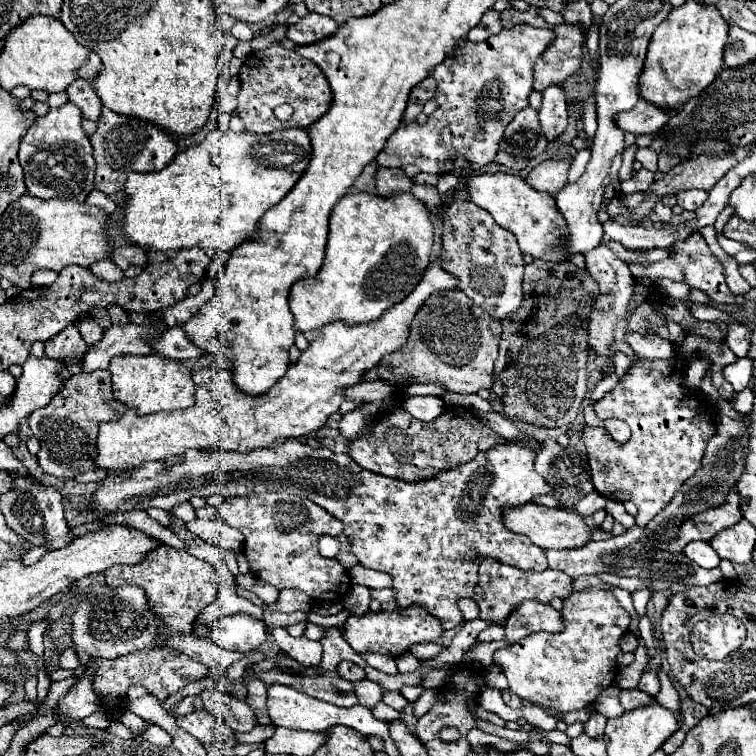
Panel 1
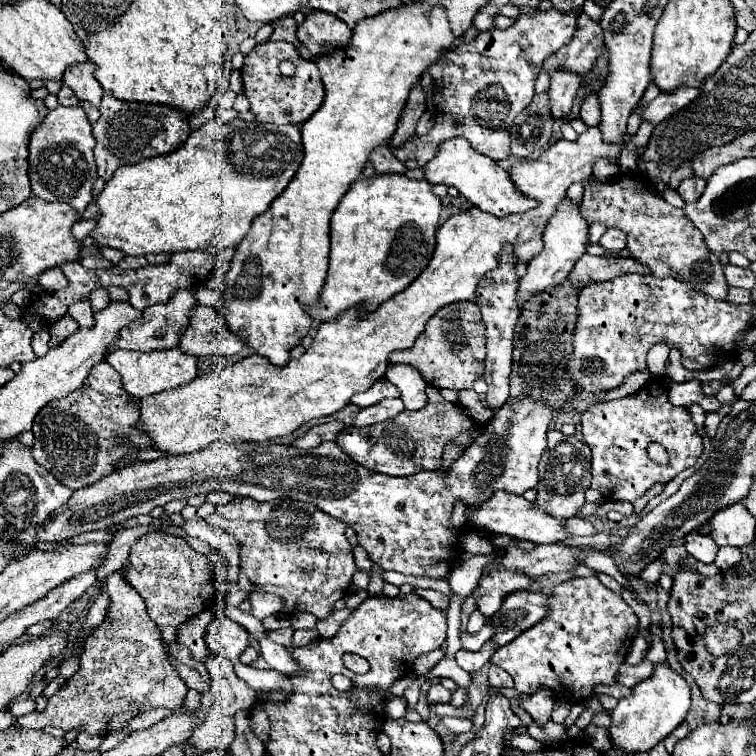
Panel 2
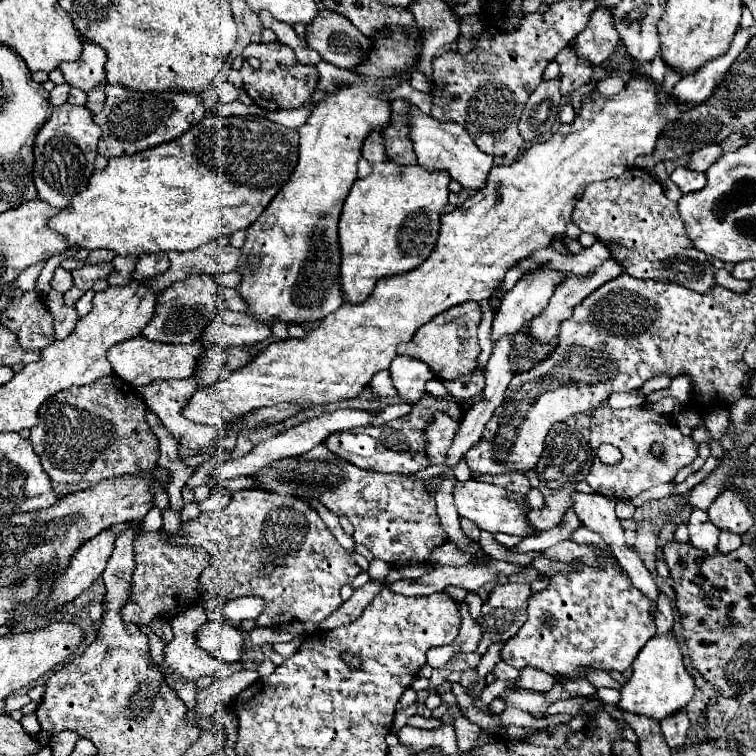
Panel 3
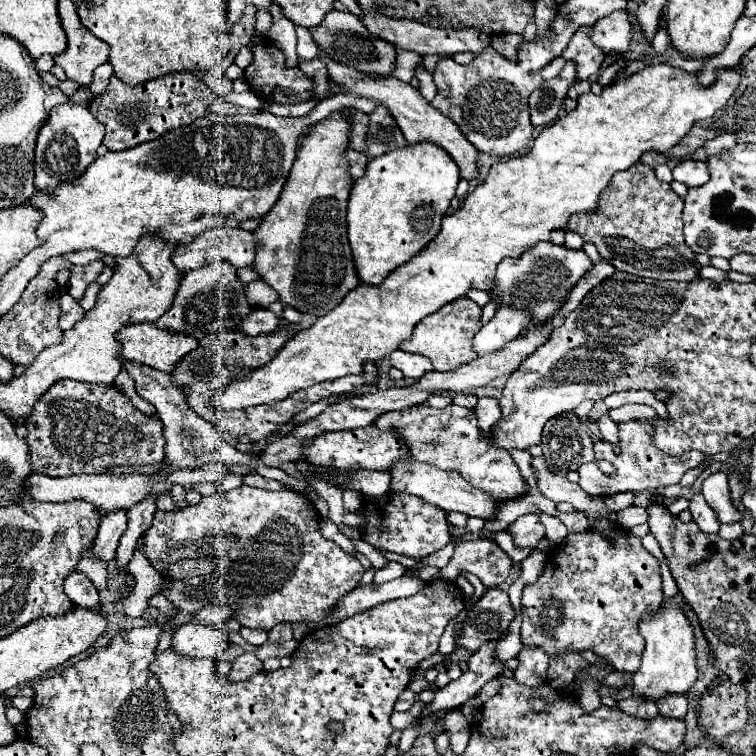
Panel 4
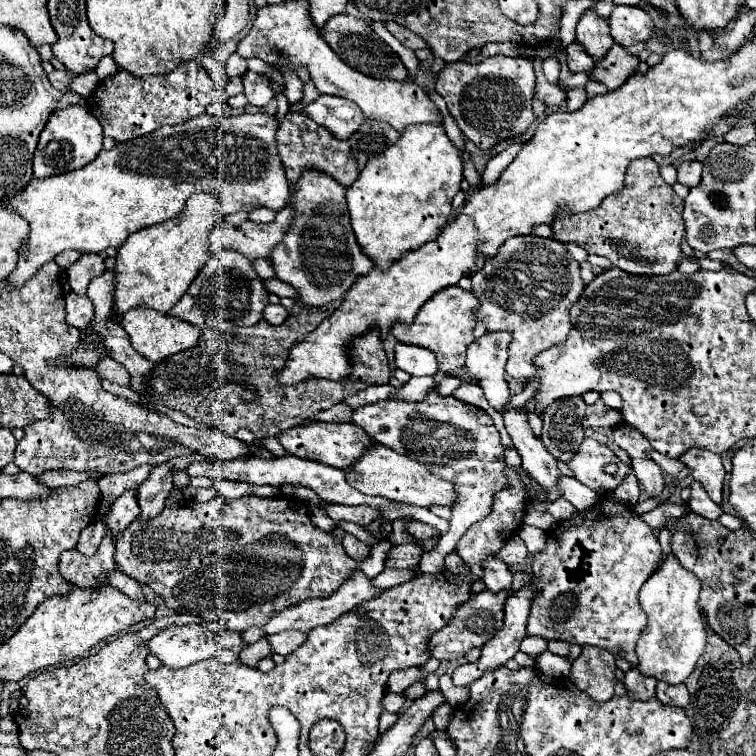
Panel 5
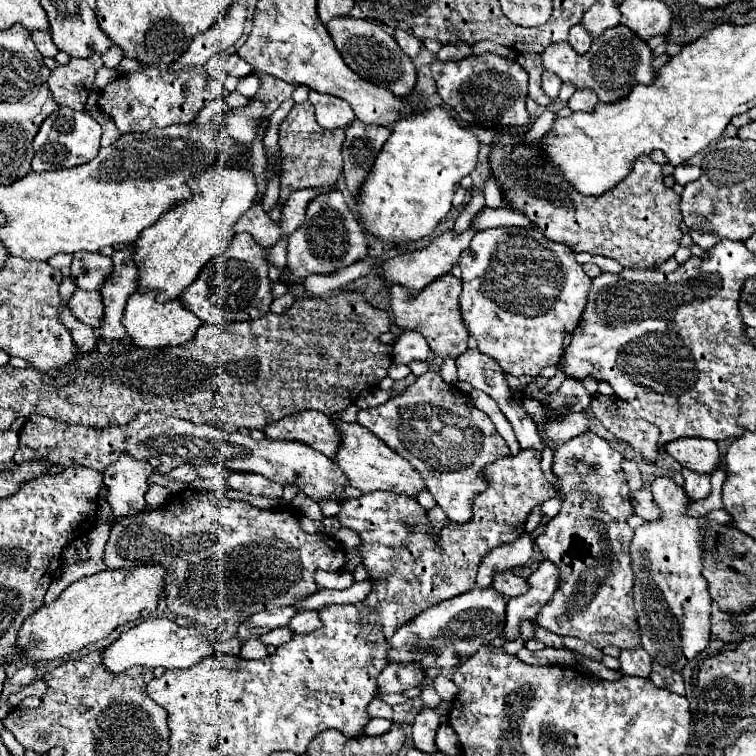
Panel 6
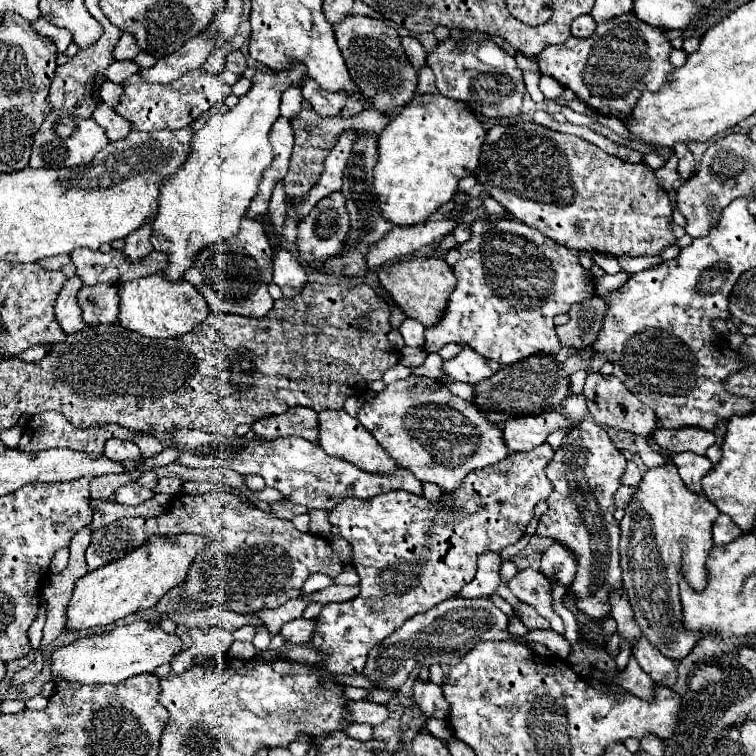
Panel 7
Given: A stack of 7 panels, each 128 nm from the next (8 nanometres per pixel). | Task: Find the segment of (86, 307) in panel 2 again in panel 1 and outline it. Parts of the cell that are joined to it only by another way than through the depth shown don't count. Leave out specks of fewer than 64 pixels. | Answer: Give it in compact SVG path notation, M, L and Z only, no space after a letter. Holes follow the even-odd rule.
M88 316L88 320L80 320L80 324L76 324L76 326L78 326L78 330L80 330L80 334L88 346L96 344L104 336L102 326L98 322L94 322L90 316Z

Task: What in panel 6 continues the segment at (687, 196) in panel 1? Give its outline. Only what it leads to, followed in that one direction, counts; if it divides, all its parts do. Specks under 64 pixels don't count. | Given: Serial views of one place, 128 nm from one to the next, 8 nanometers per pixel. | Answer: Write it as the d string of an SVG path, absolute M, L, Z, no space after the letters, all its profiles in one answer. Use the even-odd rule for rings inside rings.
M680 164L680 166L676 166L676 170L674 170L674 180L676 180L678 184L686 186L688 182L696 180L700 174L702 174L702 170L700 170L698 166L692 166L692 164Z

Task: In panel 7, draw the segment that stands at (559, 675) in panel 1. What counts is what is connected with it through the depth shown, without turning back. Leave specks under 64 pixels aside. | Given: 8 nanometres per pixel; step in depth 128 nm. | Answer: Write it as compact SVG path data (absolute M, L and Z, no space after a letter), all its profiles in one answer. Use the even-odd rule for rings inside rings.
M582 420L576 428L572 428L572 432L568 432L568 436L564 436L560 450L554 454L552 462L546 468L546 476L552 480L554 492L548 496L550 508L540 518L536 534L544 536L544 538L552 538L558 544L566 546L578 562L576 576L568 588L576 596L576 608L590 618L586 626L578 628L584 642L598 640L598 636L600 636L598 622L602 622L604 618L610 616L610 594L614 590L622 590L622 568L620 568L620 554L618 554L620 522L614 518L614 510L616 510L614 494L622 486L620 476L624 474L624 470L626 470L624 454L620 450L616 450L612 440L608 438L608 432L592 420Z

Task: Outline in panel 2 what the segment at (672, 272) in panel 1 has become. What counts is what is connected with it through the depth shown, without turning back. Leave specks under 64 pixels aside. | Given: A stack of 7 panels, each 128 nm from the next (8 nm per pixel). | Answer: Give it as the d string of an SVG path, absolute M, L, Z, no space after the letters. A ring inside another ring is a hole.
M584 254L572 268L568 280L574 286L586 286L586 284L592 284L592 280L608 280L608 276L618 276L624 272L650 274L646 264L632 258L622 260L622 258L600 258L600 256Z

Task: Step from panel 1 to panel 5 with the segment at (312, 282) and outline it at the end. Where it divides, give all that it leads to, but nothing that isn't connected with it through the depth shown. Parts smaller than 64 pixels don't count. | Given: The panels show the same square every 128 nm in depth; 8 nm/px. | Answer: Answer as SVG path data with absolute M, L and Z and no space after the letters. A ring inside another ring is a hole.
M418 124L402 132L400 140L386 148L380 156L368 160L360 178L346 190L350 224L360 242L362 252L374 262L376 268L390 268L406 252L430 242L436 238L440 228L448 222L452 210L452 198L460 190L462 182L462 158L458 148L450 142L442 124Z

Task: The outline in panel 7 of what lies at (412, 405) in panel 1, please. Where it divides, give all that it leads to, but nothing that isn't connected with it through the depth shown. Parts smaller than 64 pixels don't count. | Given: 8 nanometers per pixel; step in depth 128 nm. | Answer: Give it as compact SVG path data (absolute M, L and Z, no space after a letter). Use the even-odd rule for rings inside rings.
M406 318L400 324L398 330L400 330L406 346L412 346L412 348L422 348L424 346L424 326L420 326L418 320L408 320Z

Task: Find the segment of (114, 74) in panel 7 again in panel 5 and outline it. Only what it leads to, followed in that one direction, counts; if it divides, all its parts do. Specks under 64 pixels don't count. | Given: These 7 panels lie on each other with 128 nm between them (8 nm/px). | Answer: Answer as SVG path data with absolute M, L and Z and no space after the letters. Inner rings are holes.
M88 72L84 76L76 76L76 80L72 80L68 88L70 88L70 92L76 92L76 94L88 98L94 92L96 84L98 84L98 76L94 72Z

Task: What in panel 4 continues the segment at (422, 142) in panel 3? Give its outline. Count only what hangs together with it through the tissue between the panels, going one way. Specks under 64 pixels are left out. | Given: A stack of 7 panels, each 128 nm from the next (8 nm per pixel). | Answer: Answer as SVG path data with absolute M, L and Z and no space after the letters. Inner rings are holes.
M324 52L318 54L326 64L328 64L328 74L330 74L330 80L340 84L344 88L344 92L356 92L356 94L362 94L366 98L372 98L376 100L378 104L384 104L396 124L400 126L404 138L408 140L408 144L420 144L420 142L432 142L436 146L440 146L442 150L446 150L450 154L450 158L458 164L460 168L460 178L464 180L474 180L478 178L478 172L480 172L480 166L478 166L478 150L472 148L472 144L468 144L466 136L460 132L460 128L448 118L444 116L440 110L432 108L432 104L416 90L412 88L410 84L406 82L400 82L392 76L386 76L386 78L364 78L360 72L352 72L352 68L348 66L342 66L342 64L336 64L334 60L328 60L328 56Z

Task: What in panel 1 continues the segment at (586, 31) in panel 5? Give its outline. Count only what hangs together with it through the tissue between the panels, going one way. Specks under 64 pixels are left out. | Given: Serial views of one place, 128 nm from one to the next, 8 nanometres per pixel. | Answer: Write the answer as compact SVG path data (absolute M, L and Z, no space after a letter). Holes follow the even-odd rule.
M552 86L544 90L542 108L538 110L538 122L548 142L556 140L566 130L568 112L566 112L564 90L560 86Z

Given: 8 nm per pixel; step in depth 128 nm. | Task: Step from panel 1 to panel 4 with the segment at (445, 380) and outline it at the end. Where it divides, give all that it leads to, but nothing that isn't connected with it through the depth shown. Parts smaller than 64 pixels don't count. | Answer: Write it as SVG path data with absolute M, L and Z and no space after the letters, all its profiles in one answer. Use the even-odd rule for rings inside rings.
M470 298L456 300L456 304L448 304L448 308L440 308L440 312L434 312L432 316L426 316L424 320L420 320L420 324L416 324L414 328L412 338L404 340L400 344L400 350L430 358L434 370L438 372L456 370L478 356L472 348L472 340L478 328L482 326L480 316L482 316L482 308L476 302L472 302Z

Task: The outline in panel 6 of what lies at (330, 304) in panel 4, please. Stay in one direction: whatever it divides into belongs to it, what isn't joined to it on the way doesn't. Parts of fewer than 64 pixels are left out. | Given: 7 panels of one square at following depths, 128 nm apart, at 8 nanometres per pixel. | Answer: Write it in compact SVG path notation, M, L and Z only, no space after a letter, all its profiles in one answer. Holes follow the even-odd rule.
M340 190L324 192L316 196L306 206L304 224L288 236L288 262L286 268L296 278L306 278L310 274L332 274L354 262L368 258L368 240L362 232L358 220L350 212Z

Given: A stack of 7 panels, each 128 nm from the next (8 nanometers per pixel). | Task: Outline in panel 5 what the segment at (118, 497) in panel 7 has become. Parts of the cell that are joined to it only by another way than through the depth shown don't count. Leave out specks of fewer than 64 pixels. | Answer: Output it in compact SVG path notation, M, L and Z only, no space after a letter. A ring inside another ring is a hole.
M126 490L112 504L112 510L104 518L106 528L112 532L114 540L120 538L120 534L138 518L138 514L140 514L140 508L136 504L136 490Z

